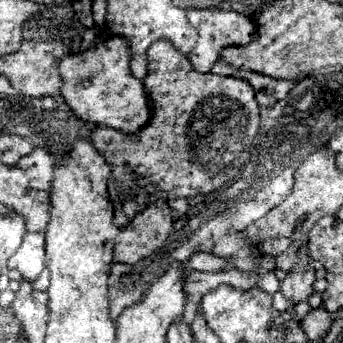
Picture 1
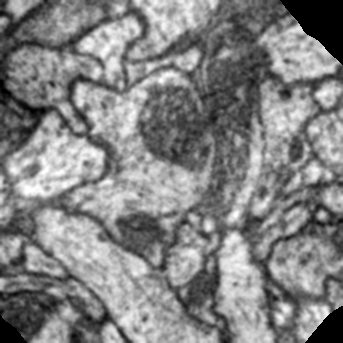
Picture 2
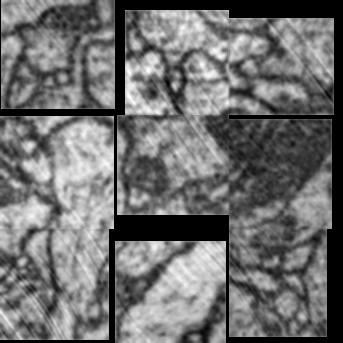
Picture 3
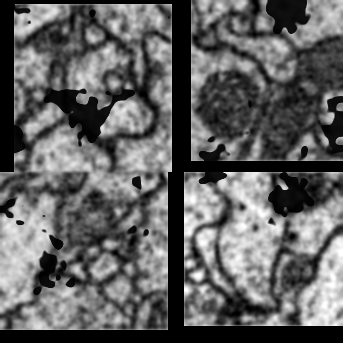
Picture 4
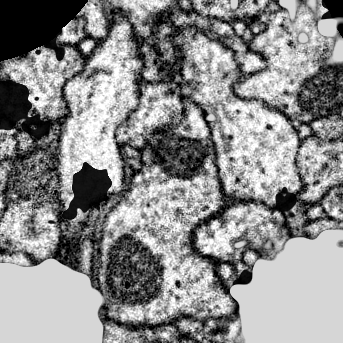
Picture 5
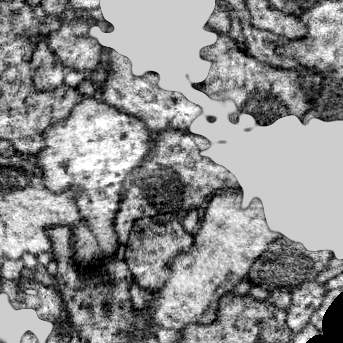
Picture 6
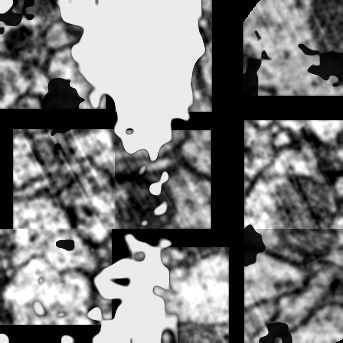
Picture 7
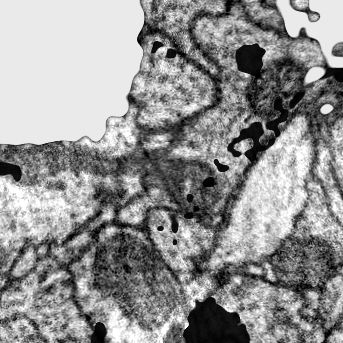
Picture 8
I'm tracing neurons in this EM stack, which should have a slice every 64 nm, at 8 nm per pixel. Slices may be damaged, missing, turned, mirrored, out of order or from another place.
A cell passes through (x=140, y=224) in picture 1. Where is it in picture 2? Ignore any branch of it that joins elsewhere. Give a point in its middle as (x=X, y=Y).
(x=184, y=263)

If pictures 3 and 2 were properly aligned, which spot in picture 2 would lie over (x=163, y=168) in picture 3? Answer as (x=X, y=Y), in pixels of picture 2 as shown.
(x=152, y=216)

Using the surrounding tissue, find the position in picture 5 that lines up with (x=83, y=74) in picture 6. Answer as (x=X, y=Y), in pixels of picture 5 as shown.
(x=308, y=223)

